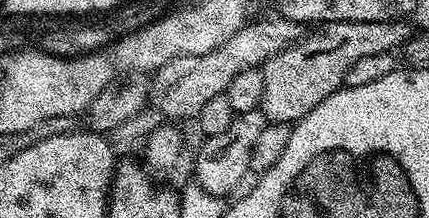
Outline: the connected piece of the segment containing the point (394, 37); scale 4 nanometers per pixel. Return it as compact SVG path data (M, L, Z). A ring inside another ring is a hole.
M409 20L397 21L331 21L317 31L310 31L292 47L272 55L262 66L264 75L264 99L262 114L267 122L290 125L308 115L312 107L320 107L328 95L346 85L348 67L352 67L368 55L394 53L412 36ZM411 29L411 30L410 30ZM318 32L319 33L314 33Z

